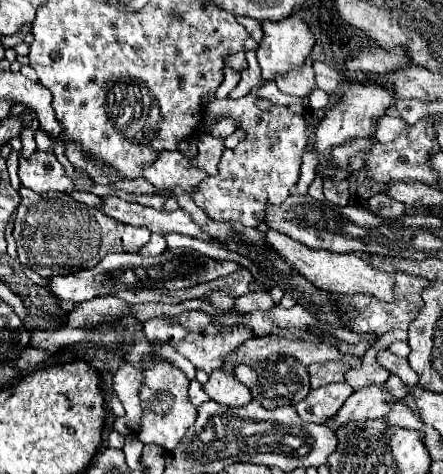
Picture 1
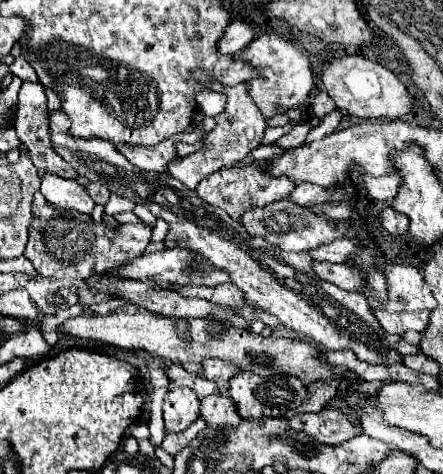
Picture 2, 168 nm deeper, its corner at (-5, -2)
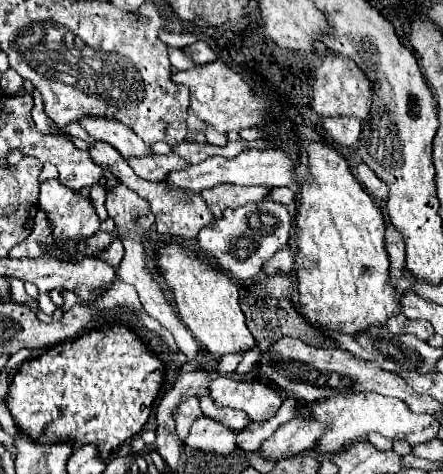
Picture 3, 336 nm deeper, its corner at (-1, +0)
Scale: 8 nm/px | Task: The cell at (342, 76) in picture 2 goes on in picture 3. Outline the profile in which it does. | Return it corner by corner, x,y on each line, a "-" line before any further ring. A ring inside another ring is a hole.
327,55
323,63
317,67
315,85
313,85
313,107
323,117
341,117
351,115
365,119
371,105
371,81
367,75
355,65
355,61
339,55

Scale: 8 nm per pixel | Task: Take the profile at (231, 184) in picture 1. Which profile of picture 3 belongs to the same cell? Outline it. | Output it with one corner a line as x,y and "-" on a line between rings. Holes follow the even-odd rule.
215,185
211,189
205,189
201,195
211,209
213,217
219,219
223,215
223,209
241,207
245,203
263,201
267,197
267,187
239,187
239,185

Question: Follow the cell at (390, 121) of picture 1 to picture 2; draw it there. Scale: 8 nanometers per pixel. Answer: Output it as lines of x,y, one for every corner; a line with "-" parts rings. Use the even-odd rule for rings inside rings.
300,123
279,138
275,144
284,149
299,147
304,143
307,133
309,133
310,130
310,126
306,123

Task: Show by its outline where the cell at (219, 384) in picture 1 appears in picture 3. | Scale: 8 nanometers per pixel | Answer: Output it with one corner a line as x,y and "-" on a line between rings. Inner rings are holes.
201,417
193,423
185,445
205,455
229,455
235,451
235,433
209,417

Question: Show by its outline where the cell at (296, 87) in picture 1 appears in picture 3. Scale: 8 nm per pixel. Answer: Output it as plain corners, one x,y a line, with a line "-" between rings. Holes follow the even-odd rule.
325,117
321,119
323,129
343,147
353,147
361,133
361,121
357,117

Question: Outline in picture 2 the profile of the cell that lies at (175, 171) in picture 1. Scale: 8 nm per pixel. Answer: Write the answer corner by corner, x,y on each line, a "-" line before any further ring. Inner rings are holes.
165,139
163,143
155,147
129,147
123,145
119,151
141,171
153,171
153,173
165,173
167,175
167,163
179,159
175,149
175,139

